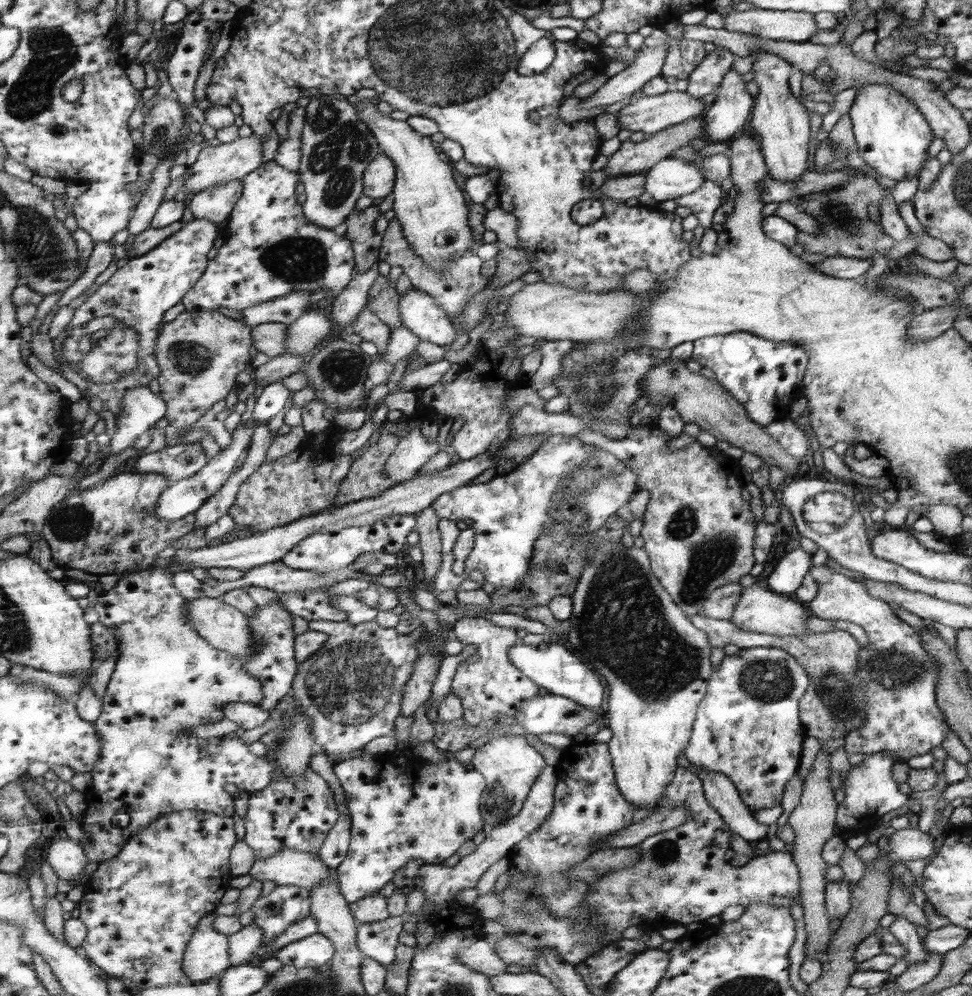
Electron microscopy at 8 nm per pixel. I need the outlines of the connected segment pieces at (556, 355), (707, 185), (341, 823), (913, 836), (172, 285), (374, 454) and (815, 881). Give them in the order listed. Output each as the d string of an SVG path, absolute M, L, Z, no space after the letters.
M542 340L539 346L536 346L542 352L541 365L528 381L528 385L534 390L543 386L552 386L552 379L561 373L563 358L572 352L574 345L575 342L571 340Z
M704 178L704 184L698 190L680 196L674 201L678 206L690 209L700 225L706 229L713 226L713 215L721 208L724 197L722 186Z
M349 816L339 817L321 849L317 852L317 858L326 866L336 868L349 856L350 841L352 840L352 822Z
M906 826L888 836L888 846L892 860L896 863L901 860L920 860L932 856L934 839L929 833L917 827Z
M185 219L180 232L166 238L155 250L142 257L132 257L126 266L118 269L112 277L102 284L80 307L77 307L72 321L66 329L53 340L55 355L60 363L62 376L81 390L84 398L98 398L117 417L121 400L128 389L148 386L151 380L161 373L160 363L154 356L157 339L161 336L164 324L162 318L166 310L176 306L182 297L197 284L208 263L208 252L218 236L220 226L210 220Z
M393 431L382 432L381 440L370 446L353 462L352 469L343 479L334 506L381 495L384 490L400 482L387 478L386 462L397 448L401 437Z
M820 745L820 750L814 760L814 769L810 771L806 781L803 783L800 803L790 812L789 817L789 824L795 832L795 839L792 843L794 844L794 850L790 853L793 854L794 862L799 868L799 898L803 908L805 929L807 930L804 950L807 958L821 960L821 963L826 960L828 944L830 944L833 935L829 929L831 920L826 914L825 907L825 886L827 885L825 870L827 864L821 855L826 841L830 840L833 836L833 830L837 822L838 804L836 803L836 798L834 798L835 794L829 781L832 770L829 762L830 757L830 752L827 752Z

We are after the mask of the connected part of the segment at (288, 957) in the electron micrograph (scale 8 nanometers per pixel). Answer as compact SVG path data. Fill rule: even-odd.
M316 933L286 945L279 949L274 956L281 960L284 965L292 965L298 968L320 967L332 960L336 948L326 938L326 935Z

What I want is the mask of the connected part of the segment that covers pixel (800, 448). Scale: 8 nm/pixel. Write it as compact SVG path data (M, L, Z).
M791 418L780 419L778 422L764 426L764 428L783 446L787 453L794 455L794 458L802 459L808 456L810 448L808 448L807 436Z

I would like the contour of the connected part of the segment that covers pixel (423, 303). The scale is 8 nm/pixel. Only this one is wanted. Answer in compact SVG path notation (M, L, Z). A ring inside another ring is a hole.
M413 288L399 298L398 306L402 325L421 341L450 348L456 339L456 330L453 321L434 298Z

